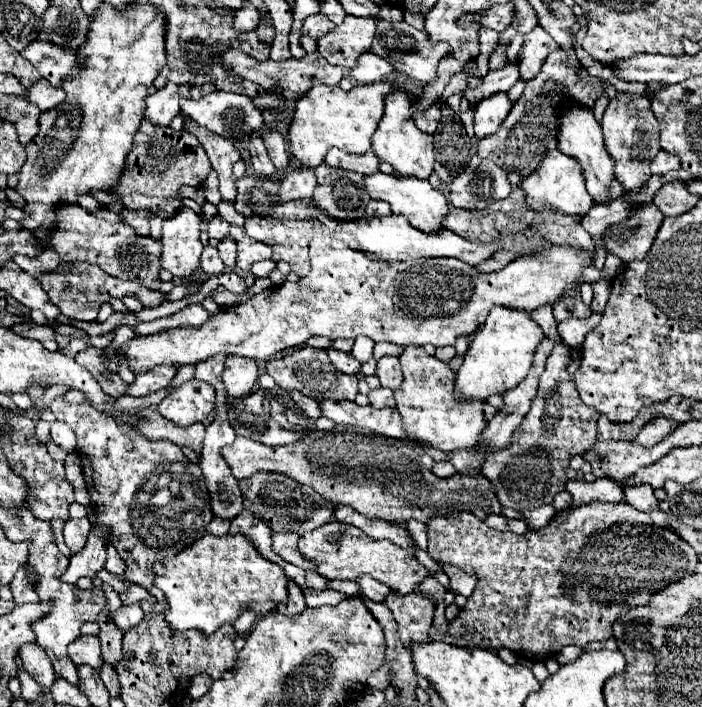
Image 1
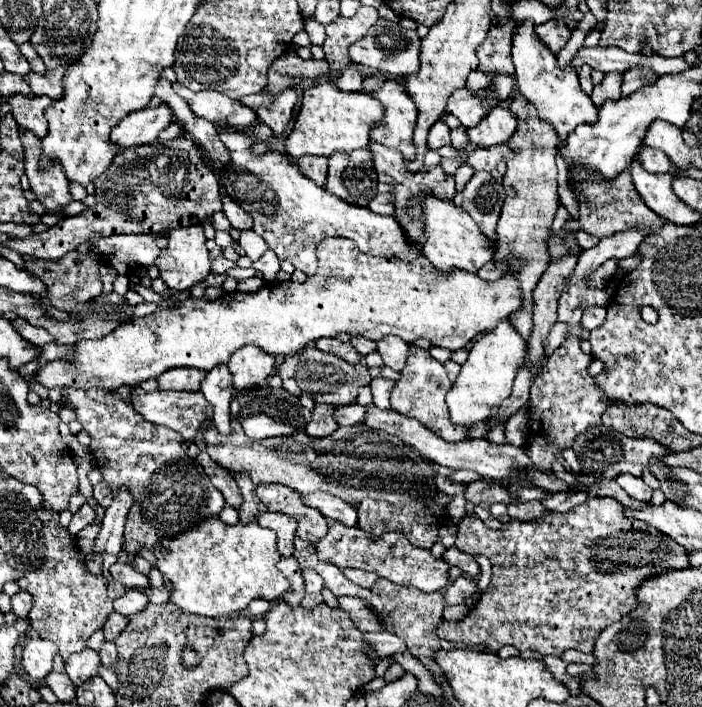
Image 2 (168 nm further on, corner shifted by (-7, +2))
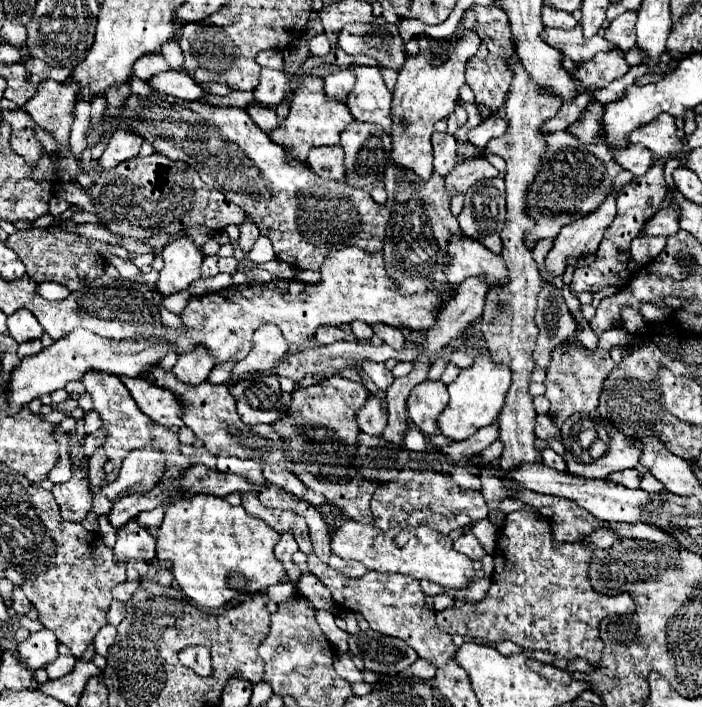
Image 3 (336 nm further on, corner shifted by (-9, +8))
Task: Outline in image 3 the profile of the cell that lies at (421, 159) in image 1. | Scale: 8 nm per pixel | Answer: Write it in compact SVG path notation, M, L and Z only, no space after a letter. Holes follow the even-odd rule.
M354 66L356 84L348 94L348 110L360 122L378 124L382 130L390 134L392 118L390 118L390 104L392 92L382 82L382 74L378 66Z

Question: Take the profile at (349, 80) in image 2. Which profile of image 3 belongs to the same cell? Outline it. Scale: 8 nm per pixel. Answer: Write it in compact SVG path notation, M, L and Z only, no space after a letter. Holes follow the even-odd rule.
M340 70L336 74L330 74L324 78L324 90L330 100L346 100L346 96L352 90L352 72Z

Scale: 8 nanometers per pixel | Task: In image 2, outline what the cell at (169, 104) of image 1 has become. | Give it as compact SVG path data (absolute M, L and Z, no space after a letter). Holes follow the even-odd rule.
M166 102L156 108L134 110L118 126L114 126L110 138L120 146L120 150L136 144L150 144L158 138L162 130L166 130L172 122L172 114Z

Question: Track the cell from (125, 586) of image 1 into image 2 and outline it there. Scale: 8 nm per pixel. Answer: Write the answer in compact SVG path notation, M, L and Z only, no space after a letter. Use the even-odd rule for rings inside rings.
M122 550L122 552L118 554L118 562L110 566L110 574L112 574L112 578L114 578L116 582L120 582L120 584L126 586L126 588L132 588L132 590L146 590L146 588L150 588L152 584L150 584L148 576L136 572L136 570L132 568L132 564L128 562L132 556L134 556L134 554Z

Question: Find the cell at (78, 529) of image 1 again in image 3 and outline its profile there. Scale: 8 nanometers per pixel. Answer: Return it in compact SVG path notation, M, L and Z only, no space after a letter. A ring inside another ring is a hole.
M82 444L70 448L72 460L72 478L64 484L54 484L52 494L60 506L60 514L68 522L82 522L92 506L92 494L86 484L88 458L84 456Z

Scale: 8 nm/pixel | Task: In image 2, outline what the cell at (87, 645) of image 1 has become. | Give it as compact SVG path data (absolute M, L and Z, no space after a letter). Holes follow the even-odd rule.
M84 648L82 652L78 654L72 654L66 662L66 672L70 676L70 680L80 686L84 680L92 678L98 674L102 662L100 662L100 652L98 650L90 650L90 648Z

